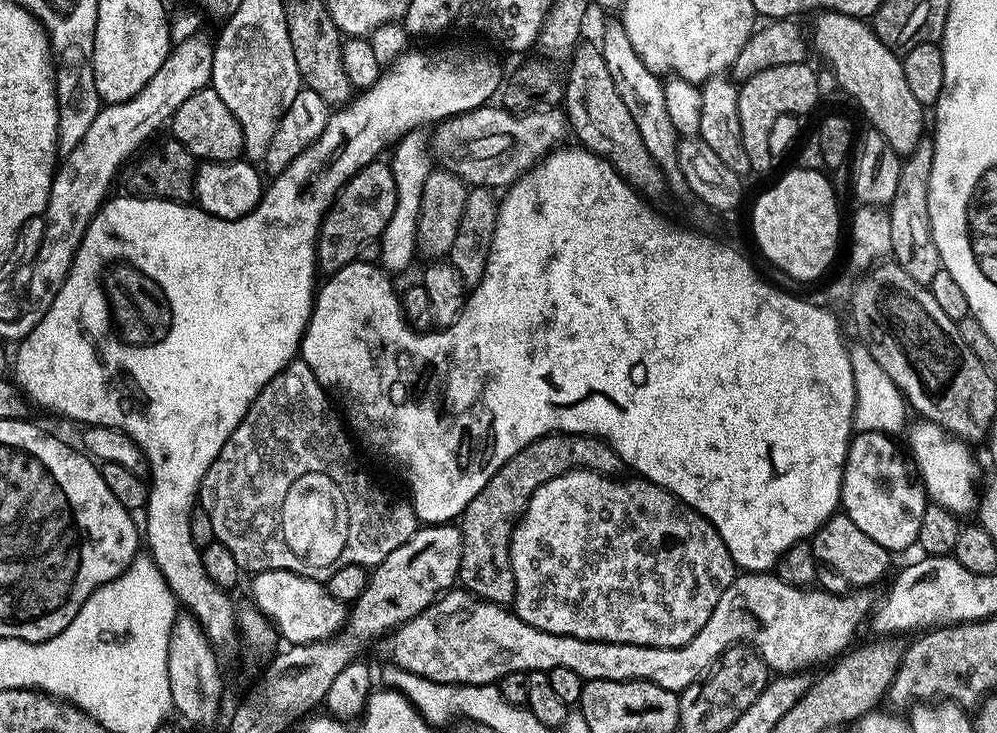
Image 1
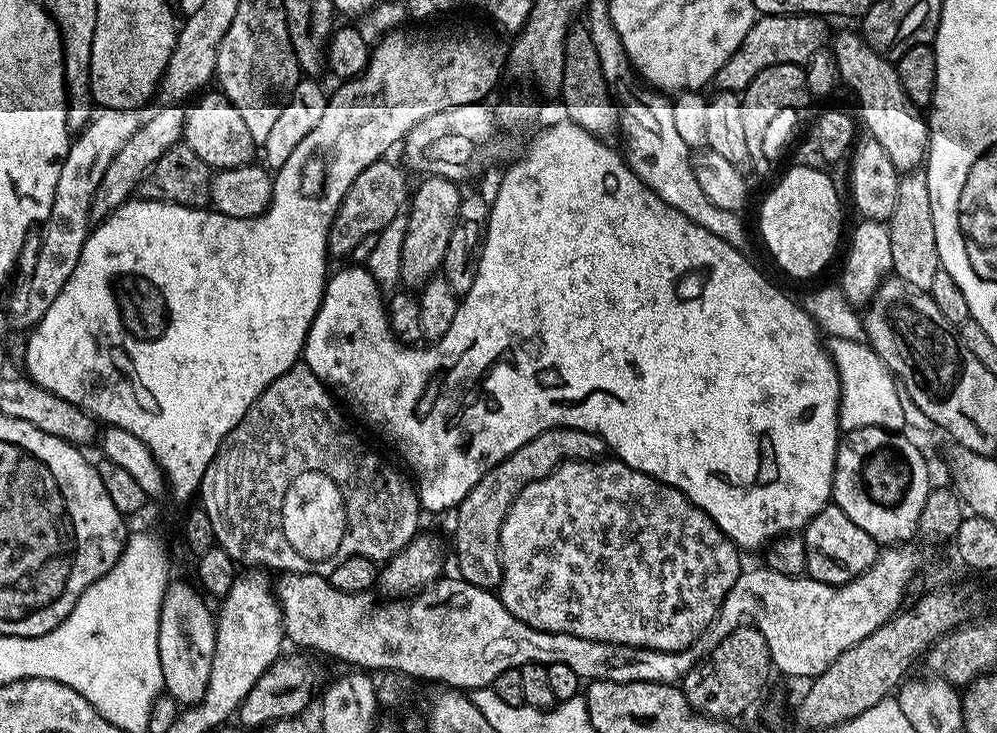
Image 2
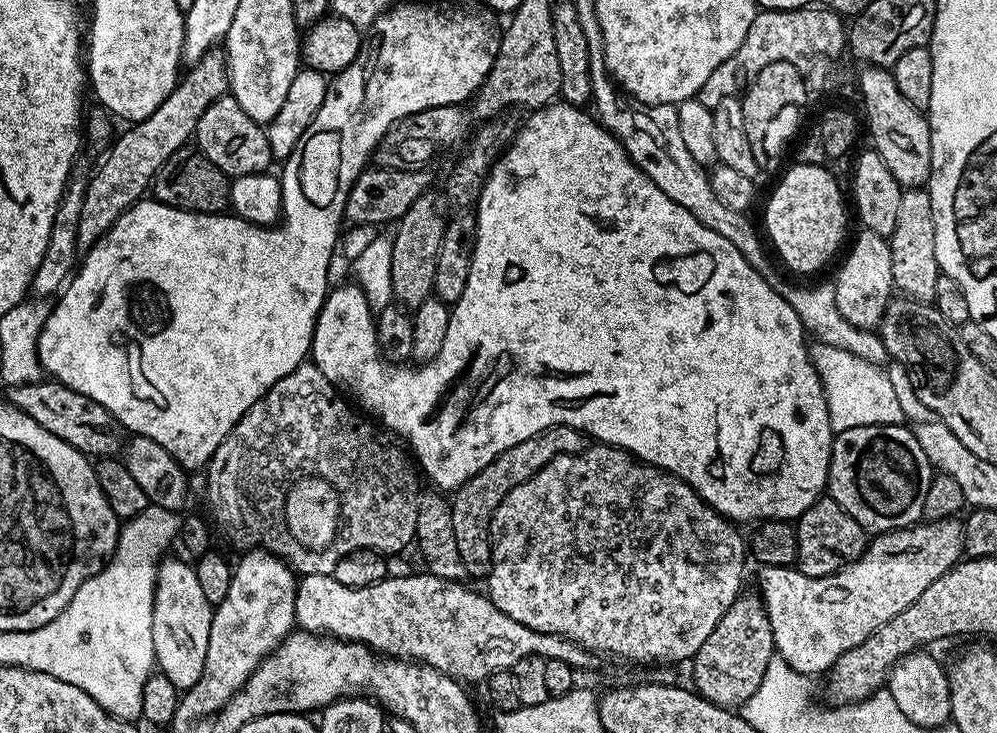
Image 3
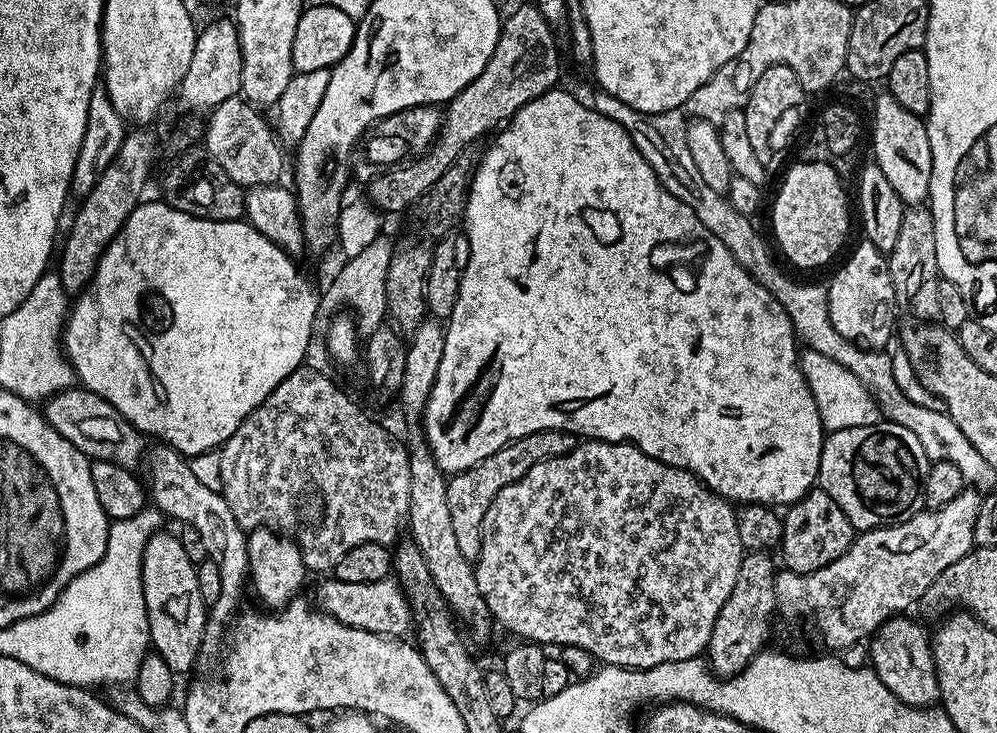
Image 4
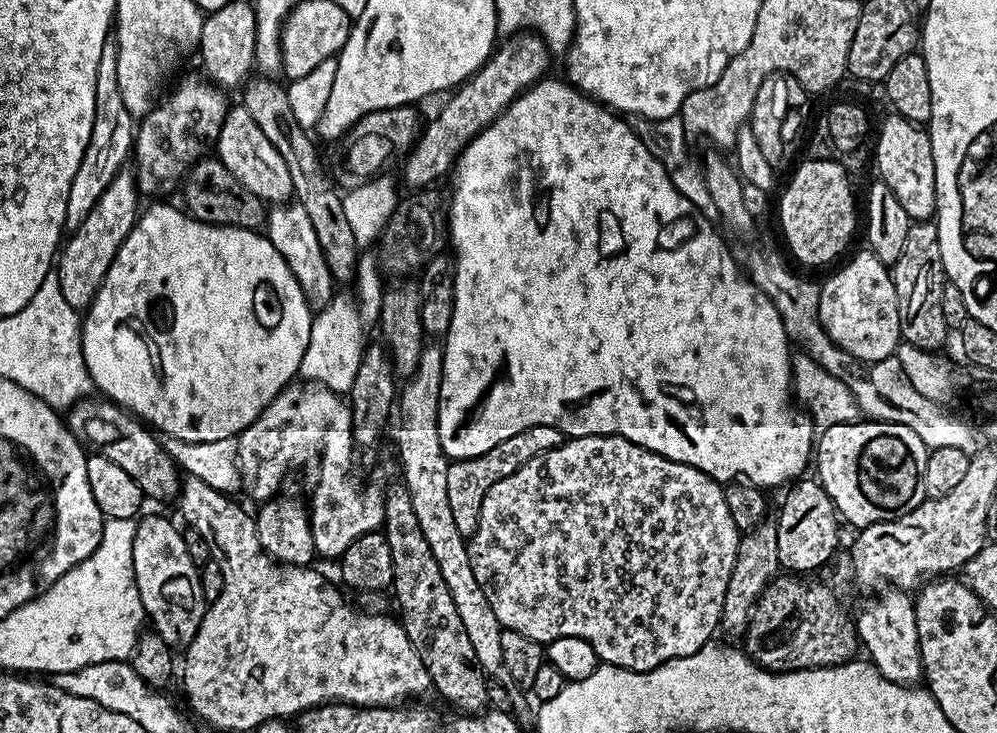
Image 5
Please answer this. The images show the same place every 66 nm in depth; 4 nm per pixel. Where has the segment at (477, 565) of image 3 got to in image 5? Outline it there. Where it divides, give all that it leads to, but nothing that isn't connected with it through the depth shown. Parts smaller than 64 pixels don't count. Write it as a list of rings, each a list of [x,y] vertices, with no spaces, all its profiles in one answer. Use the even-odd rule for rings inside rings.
[[[530,426],[521,432],[514,432],[510,438],[506,438],[506,442],[498,442],[498,446],[494,446],[494,450],[486,450],[486,454],[451,461],[447,471],[447,501],[450,502],[451,517],[455,519],[455,525],[460,535],[471,538],[474,534],[482,510],[482,498],[486,498],[486,490],[490,490],[490,486],[494,486],[494,482],[502,482],[502,478],[510,478],[510,474],[514,474],[514,470],[526,466],[526,462],[530,462],[530,458],[538,458],[542,454],[554,450],[558,445],[564,443],[565,439],[564,433],[559,432],[554,426]]]

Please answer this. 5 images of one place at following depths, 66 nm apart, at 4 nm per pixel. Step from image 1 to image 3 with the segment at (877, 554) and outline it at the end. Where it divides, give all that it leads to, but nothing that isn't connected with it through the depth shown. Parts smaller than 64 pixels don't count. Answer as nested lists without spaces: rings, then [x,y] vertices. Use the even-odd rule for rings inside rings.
[[[825,494],[800,515],[794,524],[798,540],[795,567],[807,576],[829,576],[839,568],[854,563],[864,552],[870,539],[869,533],[838,502]]]

